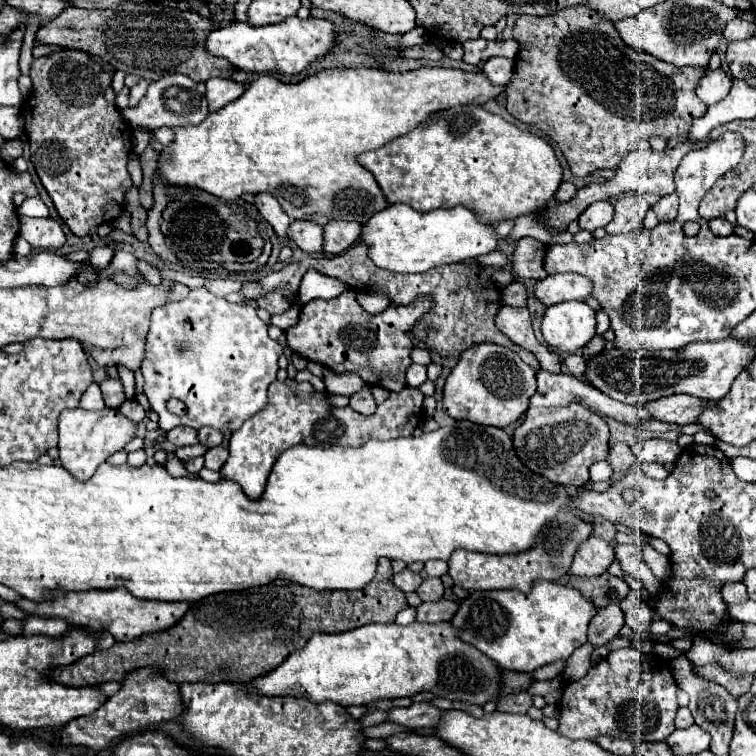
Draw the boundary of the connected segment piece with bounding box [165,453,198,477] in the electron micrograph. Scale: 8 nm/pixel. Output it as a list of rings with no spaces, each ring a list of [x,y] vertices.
[[[174,453],[169,455],[165,468],[170,475],[174,477],[198,477],[197,475],[189,473]]]

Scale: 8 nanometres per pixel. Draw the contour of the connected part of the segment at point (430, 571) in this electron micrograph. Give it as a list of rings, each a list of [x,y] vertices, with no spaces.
[[[428,561],[424,565],[424,571],[428,577],[442,577],[448,571],[448,563],[446,561]]]

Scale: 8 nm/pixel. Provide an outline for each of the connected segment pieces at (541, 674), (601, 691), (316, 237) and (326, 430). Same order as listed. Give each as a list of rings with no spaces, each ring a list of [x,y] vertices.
[[[556,661],[556,663],[550,663],[550,665],[544,665],[536,671],[530,673],[530,677],[534,677],[534,681],[542,681],[542,679],[554,679],[560,671],[564,669],[564,661]]]
[[[636,647],[610,651],[606,659],[590,667],[586,677],[570,681],[560,699],[558,733],[570,739],[598,739],[602,735],[640,741],[664,741],[676,727],[676,681],[662,657],[644,655]]]
[[[294,221],[290,225],[290,239],[306,253],[318,253],[324,247],[324,227],[312,221]]]
[[[286,379],[284,383],[274,381],[268,387],[266,407],[256,415],[252,415],[250,419],[246,419],[244,425],[232,433],[228,445],[230,457],[220,469],[222,479],[236,481],[248,499],[260,499],[270,469],[282,451],[298,443],[310,447],[328,447],[328,445],[360,447],[370,439],[410,437],[412,431],[418,427],[423,401],[424,395],[418,389],[404,387],[398,393],[390,393],[390,397],[382,405],[378,405],[376,413],[366,417],[350,407],[342,409],[330,407],[326,403],[326,395],[316,393],[310,383],[298,383],[294,379]]]

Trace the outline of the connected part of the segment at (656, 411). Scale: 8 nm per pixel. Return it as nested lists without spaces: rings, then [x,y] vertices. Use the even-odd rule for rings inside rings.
[[[670,395],[668,399],[658,399],[644,405],[644,409],[648,409],[658,421],[676,425],[698,423],[704,407],[708,407],[708,403],[704,403],[704,399],[692,399],[692,395]]]

